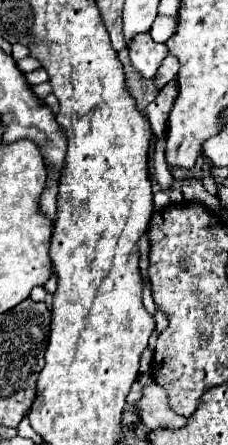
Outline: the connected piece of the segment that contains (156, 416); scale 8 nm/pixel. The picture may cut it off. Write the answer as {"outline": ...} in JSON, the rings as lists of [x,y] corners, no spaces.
{"outline":[[[151,377],[147,385],[143,387],[143,395],[137,401],[137,415],[145,423],[145,427],[183,427],[185,417],[179,417],[177,413],[171,413],[167,405],[167,395],[159,393],[159,385]]]}

